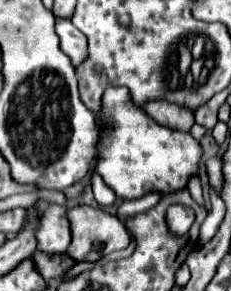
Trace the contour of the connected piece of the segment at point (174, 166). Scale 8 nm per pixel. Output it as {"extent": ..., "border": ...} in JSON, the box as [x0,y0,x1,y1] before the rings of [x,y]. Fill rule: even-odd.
{"extent":[94,87,200,199],"border":[[[112,87],[104,91],[104,109],[100,117],[108,121],[108,133],[104,133],[98,143],[98,157],[94,163],[94,173],[104,179],[104,183],[120,199],[138,199],[150,191],[172,193],[188,183],[188,175],[198,171],[200,165],[200,143],[184,131],[172,131],[152,121],[142,109],[136,109],[128,101],[128,89]]]}

